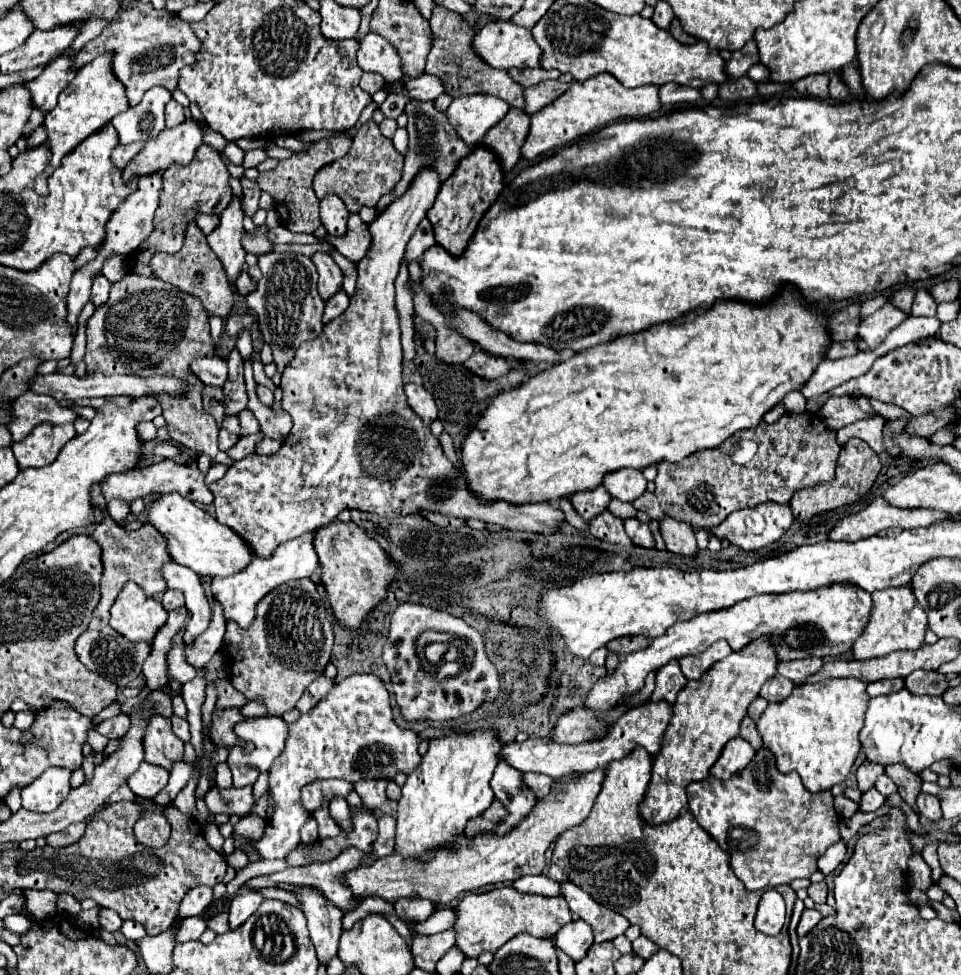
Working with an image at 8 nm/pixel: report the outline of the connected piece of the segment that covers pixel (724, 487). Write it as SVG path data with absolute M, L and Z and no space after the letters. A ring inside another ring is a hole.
M786 413L772 425L762 421L758 427L742 431L738 439L728 439L720 449L706 449L680 463L658 463L654 493L668 517L686 521L692 527L714 527L732 511L768 501L784 505L790 503L796 491L832 481L838 453L836 433L830 431L816 413ZM736 447L756 447L752 461L732 461Z

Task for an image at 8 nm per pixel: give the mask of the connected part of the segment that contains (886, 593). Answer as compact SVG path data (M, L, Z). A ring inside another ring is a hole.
M910 585L902 587L890 587L890 589L880 589L872 593L872 611L870 611L870 621L852 645L852 655L854 659L870 659L870 657L882 657L892 651L914 651L924 645L924 635L928 629L928 619L926 611L918 605L914 591Z

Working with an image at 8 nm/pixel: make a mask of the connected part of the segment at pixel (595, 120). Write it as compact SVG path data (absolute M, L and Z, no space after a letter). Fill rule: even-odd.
M596 75L582 83L574 81L562 97L540 109L538 113L530 115L530 133L522 145L522 157L534 159L552 149L564 147L566 143L600 131L602 127L618 121L618 119L638 119L646 117L660 109L658 101L658 85L646 85L636 89L626 89L616 77L612 75Z

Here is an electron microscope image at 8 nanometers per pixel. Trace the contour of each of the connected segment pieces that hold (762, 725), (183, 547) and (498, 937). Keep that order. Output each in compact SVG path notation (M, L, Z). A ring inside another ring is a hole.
M854 677L798 685L788 699L766 707L756 723L758 733L782 773L796 771L802 777L802 785L810 793L826 791L844 783L854 759L860 753L858 733L862 729L868 699L866 683L856 681Z
M180 493L160 495L150 507L146 523L158 529L162 537L166 537L170 557L176 563L190 567L198 575L228 577L242 571L252 561L250 547L232 529L220 525L214 517L210 517L204 509L196 507L192 501L184 499Z
M498 887L486 893L466 893L462 903L456 907L456 921L452 929L456 931L456 947L464 957L478 957L484 951L496 953L506 941L518 933L528 933L534 937L554 937L560 927L572 921L572 913L564 897L542 897L542 895L522 895L512 887Z

